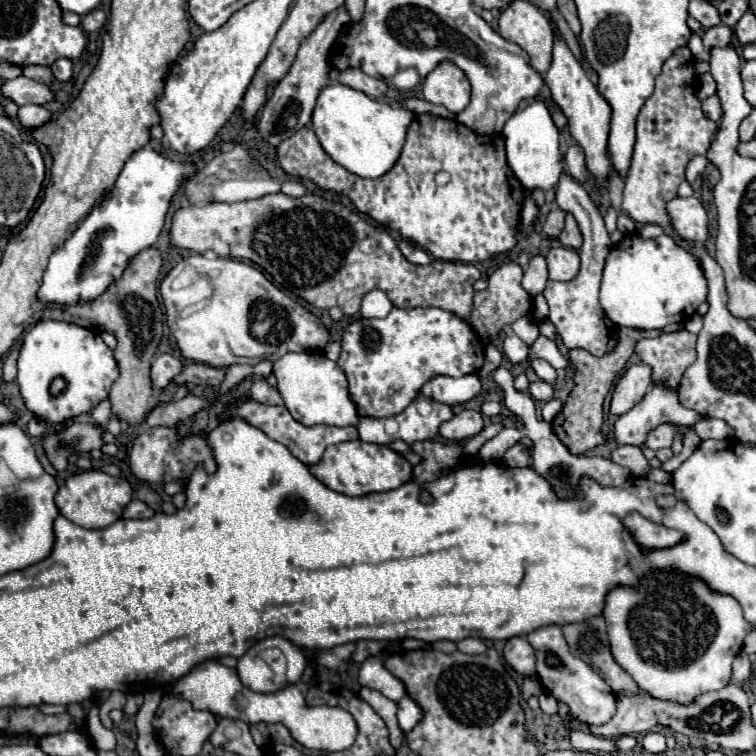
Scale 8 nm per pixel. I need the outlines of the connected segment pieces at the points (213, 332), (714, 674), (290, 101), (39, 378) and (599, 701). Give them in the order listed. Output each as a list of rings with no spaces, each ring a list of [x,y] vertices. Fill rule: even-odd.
[[[191,256],[181,260],[161,282],[167,324],[185,358],[229,368],[239,358],[275,362],[287,352],[323,352],[331,332],[307,308],[277,290],[257,268],[231,260]]]
[[[649,570],[635,586],[615,586],[607,592],[603,618],[609,628],[613,656],[625,672],[633,676],[637,686],[661,700],[691,702],[701,692],[721,690],[731,682],[731,666],[741,652],[751,624],[745,620],[741,604],[707,586],[705,580],[677,570]]]
[[[339,8],[337,12],[329,14],[309,38],[303,40],[303,44],[297,52],[295,64],[279,80],[279,84],[273,90],[273,96],[267,100],[267,104],[263,108],[263,114],[259,120],[259,134],[263,136],[265,142],[277,146],[311,122],[311,112],[313,112],[315,100],[317,100],[319,92],[323,90],[323,86],[327,86],[327,82],[329,82],[327,72],[329,72],[331,50],[337,42],[337,36],[345,30],[347,24],[349,24],[349,14],[345,12],[345,8]]]
[[[41,320],[25,334],[17,366],[17,384],[25,406],[47,424],[57,424],[69,420],[69,416],[91,412],[109,396],[109,388],[119,376],[119,364],[113,350],[93,330],[61,320]],[[55,378],[67,382],[59,394],[51,392],[51,382]]]
[[[555,624],[541,626],[533,632],[529,632],[525,638],[535,650],[537,676],[539,676],[541,684],[545,686],[547,692],[551,692],[557,700],[565,702],[571,708],[571,714],[575,720],[597,726],[597,724],[607,722],[613,716],[615,692],[601,680],[601,676],[597,676],[597,672],[593,672],[593,668],[589,668],[589,664],[571,656],[569,646],[563,638],[561,626],[555,626]]]

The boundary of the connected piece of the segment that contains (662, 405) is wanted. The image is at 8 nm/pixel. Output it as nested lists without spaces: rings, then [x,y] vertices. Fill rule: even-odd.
[[[665,380],[657,382],[651,386],[651,390],[645,394],[645,398],[635,404],[627,414],[619,416],[615,422],[615,440],[619,444],[633,444],[633,446],[641,446],[647,440],[647,434],[651,430],[655,430],[661,424],[677,424],[677,426],[691,426],[697,420],[701,420],[701,416],[693,410],[687,410],[681,406],[679,402],[679,394],[677,388],[671,388]]]

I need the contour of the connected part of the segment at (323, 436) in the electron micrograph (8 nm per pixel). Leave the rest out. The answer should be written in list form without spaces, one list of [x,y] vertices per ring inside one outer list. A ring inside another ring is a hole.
[[[247,400],[243,402],[241,406],[233,408],[231,416],[237,416],[237,418],[243,418],[247,420],[249,424],[253,424],[255,428],[263,430],[269,438],[273,438],[275,442],[281,442],[283,446],[289,448],[289,452],[299,458],[303,464],[315,464],[321,456],[323,456],[323,450],[331,444],[339,444],[339,442],[347,442],[347,440],[355,440],[357,438],[357,428],[339,428],[339,426],[327,426],[327,424],[315,424],[315,426],[305,426],[301,422],[297,422],[289,410],[285,406],[263,406],[263,404],[257,404],[255,400]]]

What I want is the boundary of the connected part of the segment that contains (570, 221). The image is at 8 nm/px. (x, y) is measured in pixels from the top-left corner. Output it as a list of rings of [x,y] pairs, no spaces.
[[[571,214],[565,216],[565,228],[561,230],[561,234],[557,236],[557,240],[563,244],[563,246],[569,246],[569,248],[579,248],[581,246],[581,232],[579,232],[579,226],[575,222],[575,218]]]

